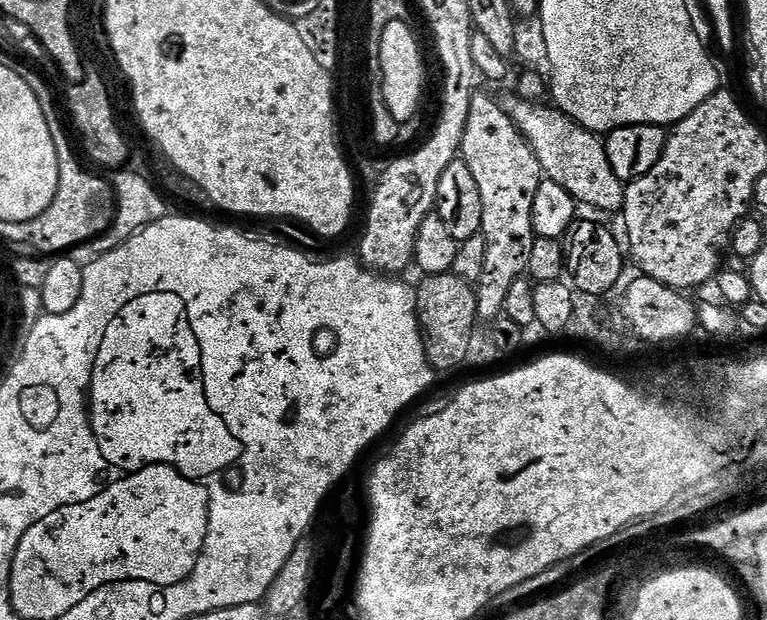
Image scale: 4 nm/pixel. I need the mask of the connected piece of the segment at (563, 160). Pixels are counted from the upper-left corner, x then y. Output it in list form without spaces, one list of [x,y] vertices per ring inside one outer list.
[[[511,94],[503,97],[502,103],[506,114],[510,114],[518,130],[534,150],[541,173],[547,179],[558,182],[558,186],[565,190],[570,190],[577,205],[589,204],[600,212],[619,213],[623,209],[625,181],[620,180],[618,174],[614,174],[610,158],[606,158],[604,140],[597,133],[582,127],[559,108],[544,102],[529,103],[517,94]]]

